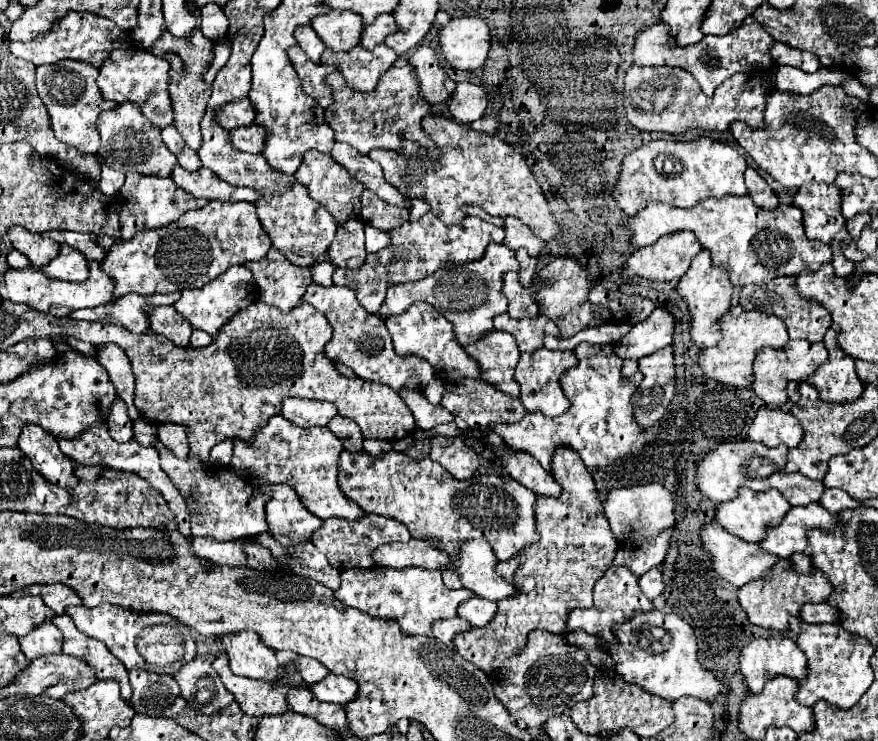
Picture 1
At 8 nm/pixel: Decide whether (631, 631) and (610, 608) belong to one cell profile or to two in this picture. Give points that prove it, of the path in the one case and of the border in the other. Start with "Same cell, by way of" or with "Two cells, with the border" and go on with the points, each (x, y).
Two cells, with the border (603, 641), (613, 645), (619, 644), (614, 633), (615, 625), (623, 625), (624, 622), (631, 621), (631, 619), (636, 617), (636, 614), (651, 612)

